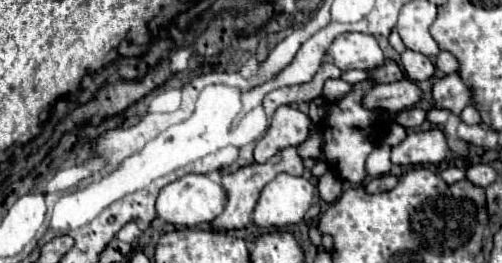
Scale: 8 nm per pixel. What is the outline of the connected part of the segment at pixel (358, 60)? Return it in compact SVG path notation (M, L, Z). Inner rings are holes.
M341 34L331 42L327 54L341 70L369 70L381 66L385 60L377 38L369 34Z

